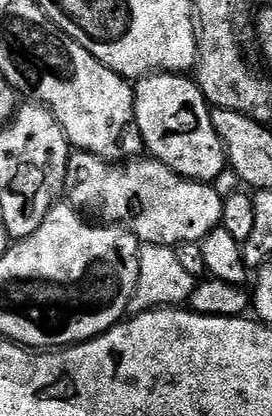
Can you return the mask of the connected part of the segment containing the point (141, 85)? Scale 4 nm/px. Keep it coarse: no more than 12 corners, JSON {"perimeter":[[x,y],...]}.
{"perimeter":[[185,73],[136,80],[144,150],[185,179],[227,168],[213,111]]}

